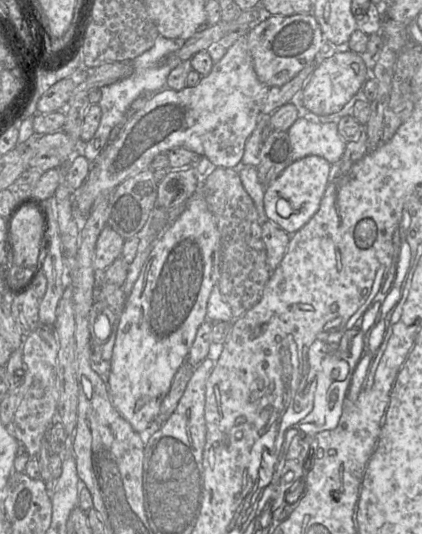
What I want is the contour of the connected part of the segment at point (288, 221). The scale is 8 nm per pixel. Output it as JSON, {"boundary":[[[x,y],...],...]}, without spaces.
{"boundary":[[[307,156],[294,160],[265,189],[264,210],[267,221],[271,221],[289,235],[300,231],[318,212],[327,187],[335,174],[335,167],[320,156]]]}

